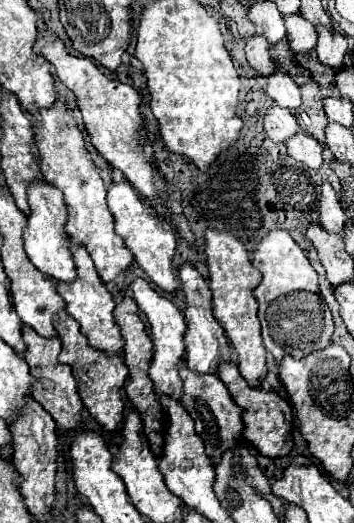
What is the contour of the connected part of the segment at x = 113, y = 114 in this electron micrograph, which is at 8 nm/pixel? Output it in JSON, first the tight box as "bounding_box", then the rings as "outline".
{"bounding_box":[34,31,156,203],"outline":[[[54,31],[40,33],[36,43],[34,43],[34,51],[40,53],[42,57],[46,57],[54,65],[58,79],[76,95],[80,113],[84,117],[86,133],[90,135],[92,145],[96,147],[96,151],[112,167],[120,169],[124,173],[124,177],[134,185],[134,189],[142,197],[156,203],[156,191],[154,191],[152,167],[150,167],[152,145],[150,145],[148,135],[142,131],[144,119],[142,119],[142,115],[138,111],[140,95],[130,85],[124,85],[124,83],[104,75],[98,69],[98,65],[94,61],[90,61],[88,57],[70,55],[66,51],[64,41]]]}

